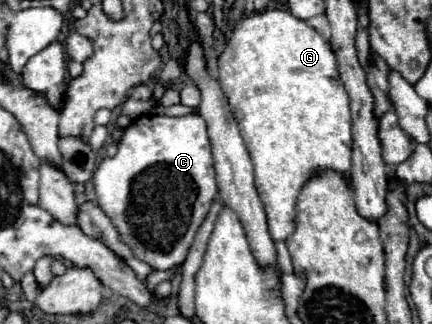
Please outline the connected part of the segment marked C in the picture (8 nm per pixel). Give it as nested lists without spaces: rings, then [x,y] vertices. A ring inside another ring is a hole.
[[[144,114],[132,120],[118,142],[116,156],[104,158],[92,180],[100,208],[110,216],[122,240],[130,244],[134,256],[150,264],[154,270],[170,270],[180,266],[210,210],[210,204],[218,194],[206,122],[198,114],[186,114],[180,118]]]

